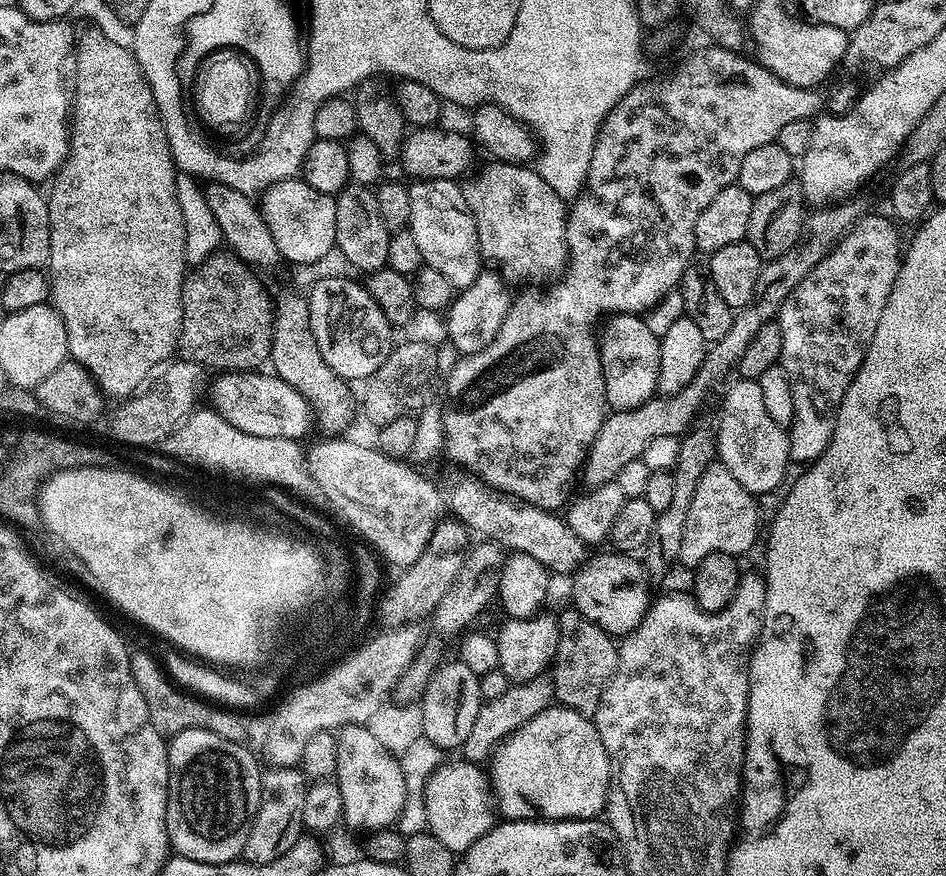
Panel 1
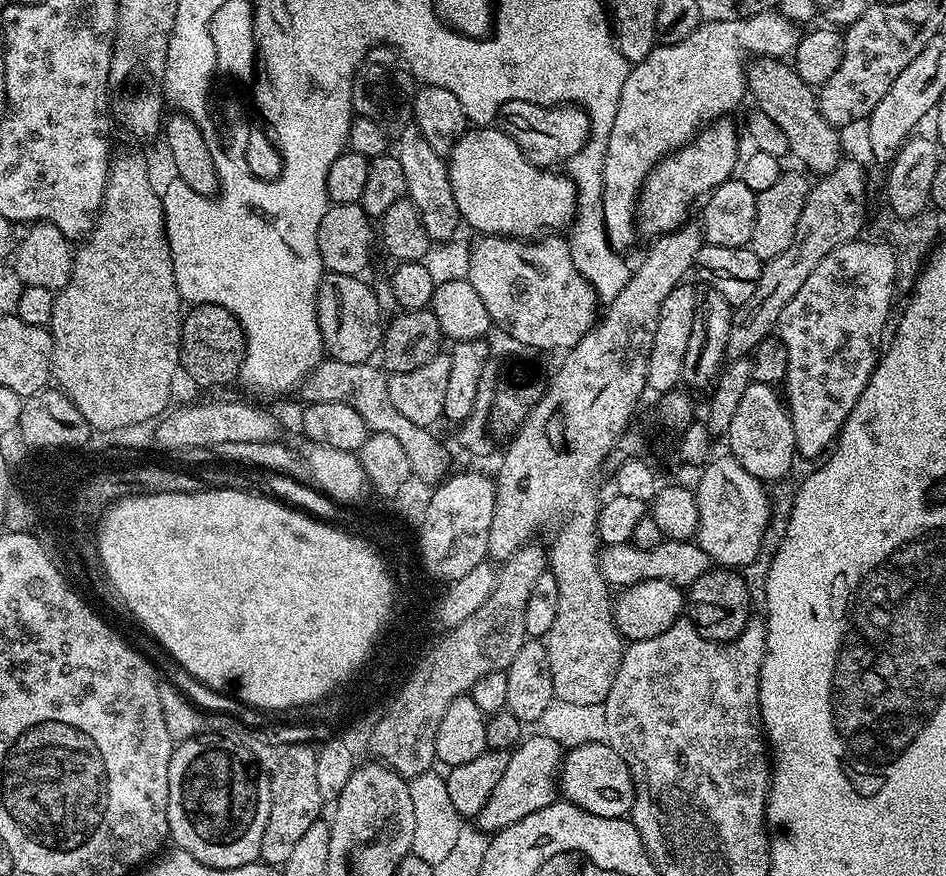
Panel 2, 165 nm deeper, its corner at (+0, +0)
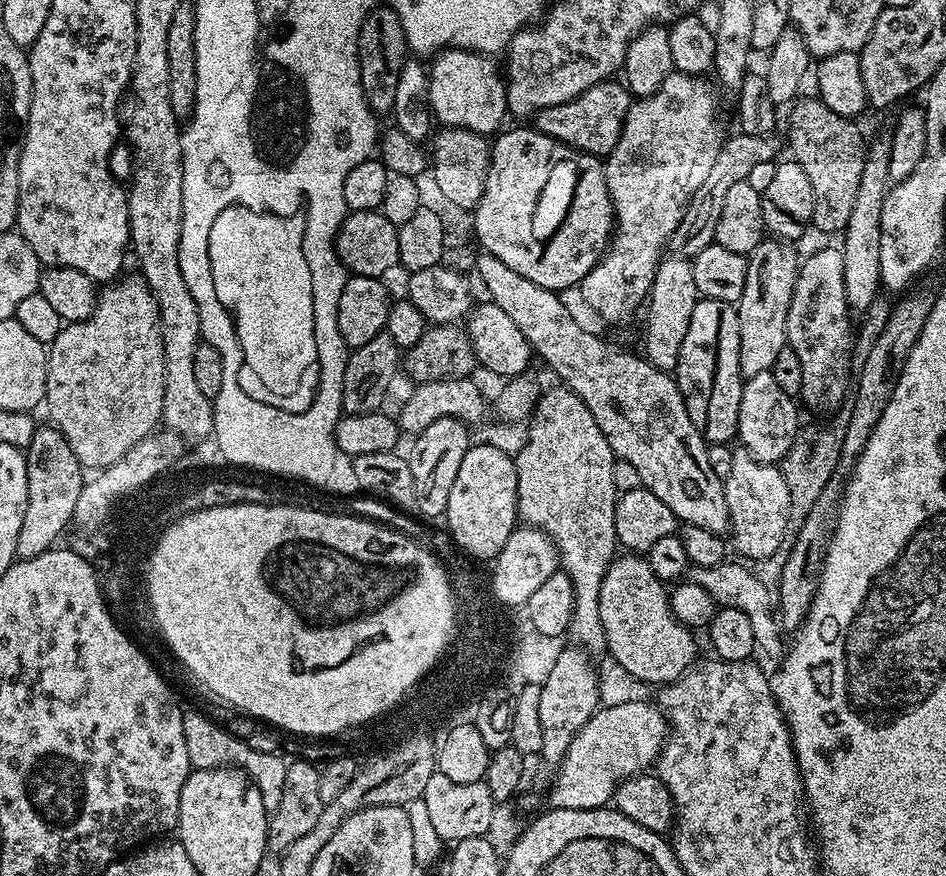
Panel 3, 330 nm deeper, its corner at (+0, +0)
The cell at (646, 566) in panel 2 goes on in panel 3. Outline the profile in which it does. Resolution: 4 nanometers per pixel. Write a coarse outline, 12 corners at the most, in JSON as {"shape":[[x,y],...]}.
{"shape":[[751,567],[692,568],[691,583],[750,618],[755,663],[779,668],[786,640],[774,592]]}

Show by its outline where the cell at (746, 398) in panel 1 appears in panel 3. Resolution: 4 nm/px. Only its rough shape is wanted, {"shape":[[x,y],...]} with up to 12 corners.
{"shape":[[772,372],[747,377],[739,443],[779,465],[798,439],[797,401]]}

